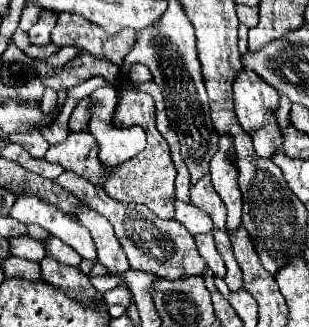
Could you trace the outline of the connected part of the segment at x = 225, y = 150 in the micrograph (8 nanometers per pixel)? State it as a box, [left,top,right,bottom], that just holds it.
[210,134,242,230]

